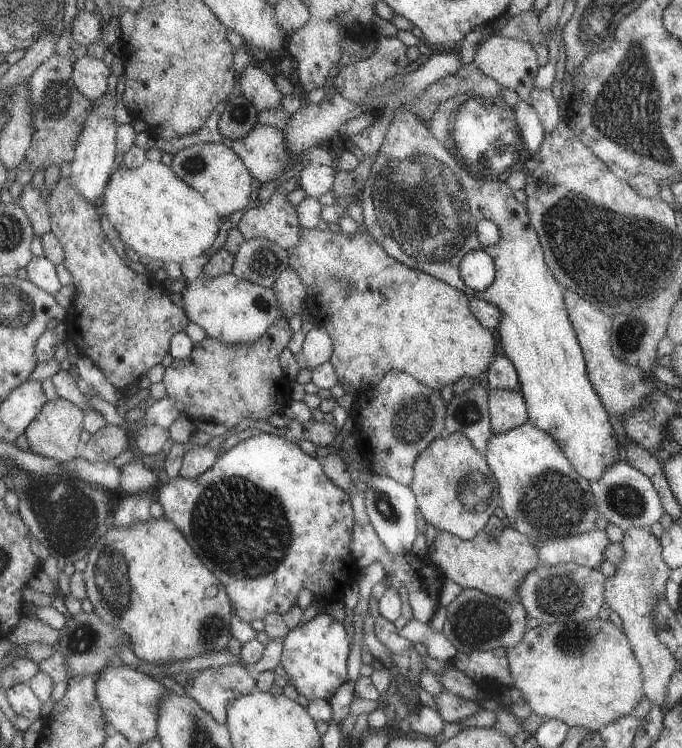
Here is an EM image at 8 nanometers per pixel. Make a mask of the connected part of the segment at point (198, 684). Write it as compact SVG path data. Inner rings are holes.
M240 662L192 671L183 687L185 694L223 725L228 720L229 704L257 689L255 674Z

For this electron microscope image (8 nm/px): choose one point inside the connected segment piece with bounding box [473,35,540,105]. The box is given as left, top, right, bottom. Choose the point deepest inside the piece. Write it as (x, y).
(513, 63)

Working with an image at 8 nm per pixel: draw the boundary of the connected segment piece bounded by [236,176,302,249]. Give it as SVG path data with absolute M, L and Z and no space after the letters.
M293 176L287 181L282 180L266 204L261 204L255 208L246 210L246 212L244 212L242 215L238 225L236 225L240 229L240 232L242 232L245 240L251 238L268 239L276 244L279 244L285 249L296 246L300 240L300 230L302 226L299 223L296 207L288 201L286 196L288 196L292 190L300 188L299 177L297 176Z

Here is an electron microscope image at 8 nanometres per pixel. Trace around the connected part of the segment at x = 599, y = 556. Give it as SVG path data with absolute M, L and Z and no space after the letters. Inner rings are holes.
M596 528L564 538L552 538L548 542L538 540L534 546L537 548L538 558L544 565L574 563L600 569L610 542L606 531Z

